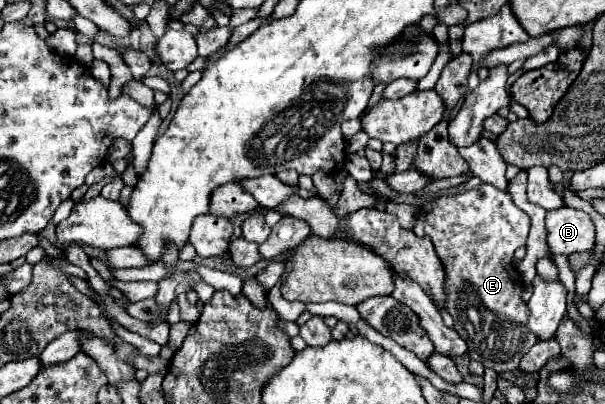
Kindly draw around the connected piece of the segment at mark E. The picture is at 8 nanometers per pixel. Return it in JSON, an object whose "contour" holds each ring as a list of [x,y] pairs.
{"contour":[[[480,185],[480,187],[470,189],[470,191],[464,191],[464,193],[460,193],[460,195],[440,197],[440,199],[436,199],[436,201],[424,205],[424,207],[420,209],[418,221],[416,221],[416,225],[414,225],[412,231],[414,231],[418,237],[428,235],[428,237],[432,239],[432,243],[434,243],[434,249],[436,249],[438,257],[444,261],[444,269],[446,269],[446,275],[448,275],[448,277],[446,277],[446,295],[448,295],[448,299],[446,299],[446,311],[454,317],[454,323],[456,323],[454,329],[456,329],[458,335],[466,341],[470,359],[480,361],[486,369],[494,369],[494,371],[500,373],[500,375],[502,375],[502,373],[508,373],[508,371],[514,371],[514,369],[518,367],[522,355],[528,353],[528,349],[538,341],[536,335],[532,335],[532,331],[528,331],[528,309],[526,309],[526,303],[522,301],[522,285],[524,285],[524,283],[522,283],[522,275],[516,271],[516,267],[512,267],[512,255],[514,255],[514,251],[516,251],[518,247],[524,247],[524,245],[526,245],[528,231],[530,231],[530,217],[528,217],[522,209],[518,209],[518,207],[514,205],[514,201],[512,201],[512,197],[510,197],[508,193],[504,193],[504,191],[500,191],[500,189],[492,187],[492,185]]]}

